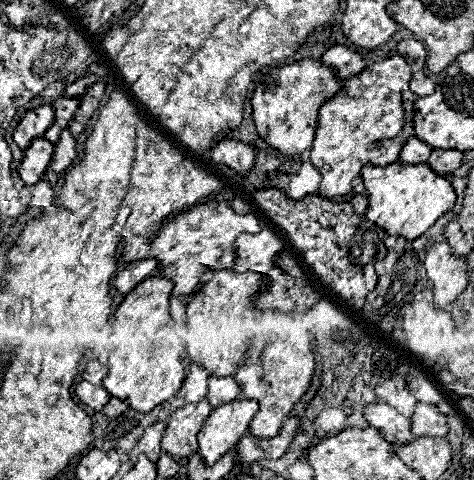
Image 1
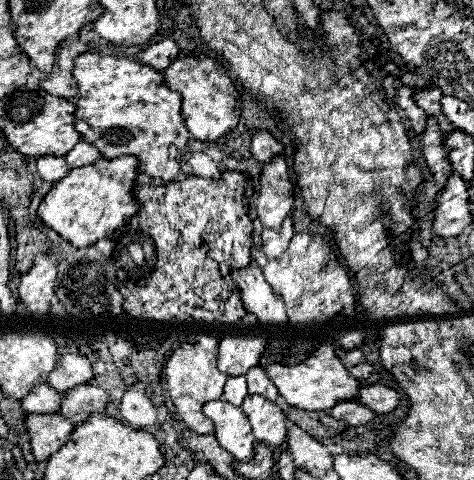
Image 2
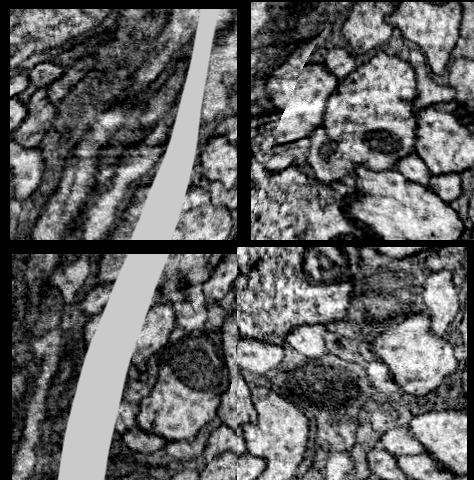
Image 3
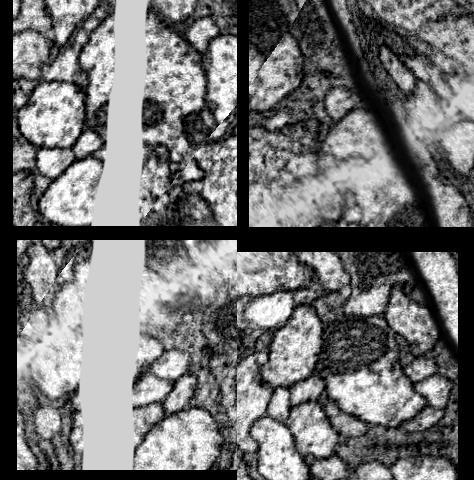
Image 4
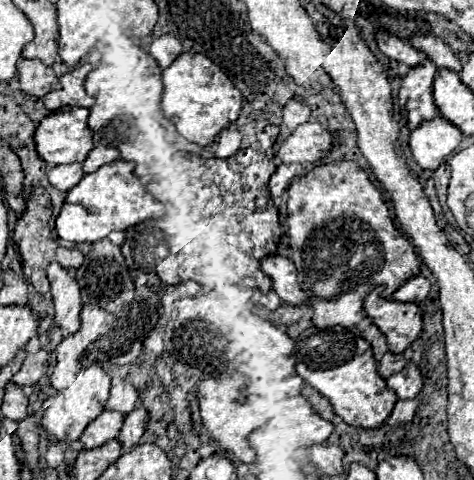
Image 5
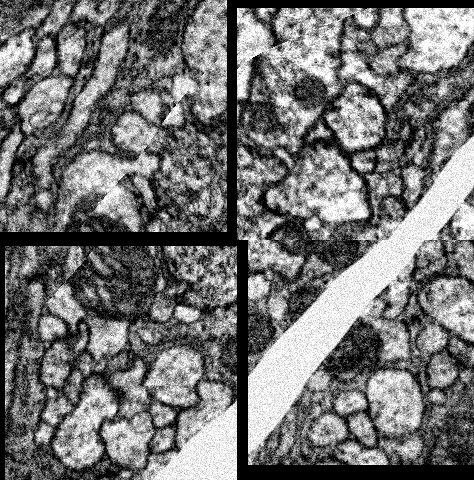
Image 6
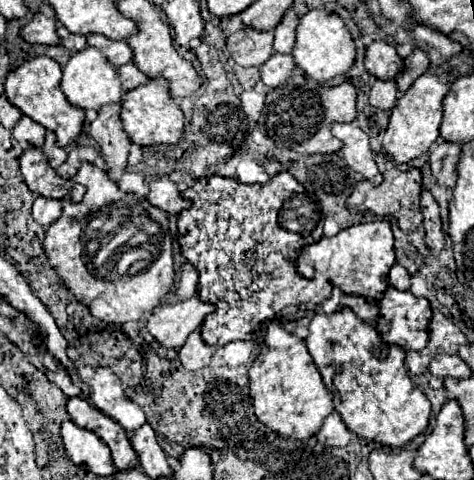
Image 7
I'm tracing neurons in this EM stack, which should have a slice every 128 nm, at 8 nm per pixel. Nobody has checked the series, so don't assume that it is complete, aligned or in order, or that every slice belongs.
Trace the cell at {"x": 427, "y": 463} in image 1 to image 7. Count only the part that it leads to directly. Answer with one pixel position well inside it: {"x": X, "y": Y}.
{"x": 262, "y": 15}

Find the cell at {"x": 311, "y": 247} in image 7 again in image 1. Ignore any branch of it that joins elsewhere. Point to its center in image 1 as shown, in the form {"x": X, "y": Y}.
{"x": 411, "y": 198}

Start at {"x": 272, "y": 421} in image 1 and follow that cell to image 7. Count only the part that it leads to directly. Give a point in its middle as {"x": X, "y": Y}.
{"x": 153, "y": 51}

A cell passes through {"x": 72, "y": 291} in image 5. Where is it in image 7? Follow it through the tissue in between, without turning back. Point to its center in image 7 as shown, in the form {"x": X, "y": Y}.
{"x": 356, "y": 153}

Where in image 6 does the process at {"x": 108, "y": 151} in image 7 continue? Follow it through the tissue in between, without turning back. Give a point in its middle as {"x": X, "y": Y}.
{"x": 128, "y": 383}

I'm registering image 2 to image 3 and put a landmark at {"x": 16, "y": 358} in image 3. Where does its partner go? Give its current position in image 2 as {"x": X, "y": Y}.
{"x": 454, "y": 346}

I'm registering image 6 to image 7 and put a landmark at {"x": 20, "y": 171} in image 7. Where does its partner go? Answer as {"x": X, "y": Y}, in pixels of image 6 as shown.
{"x": 35, "y": 375}

